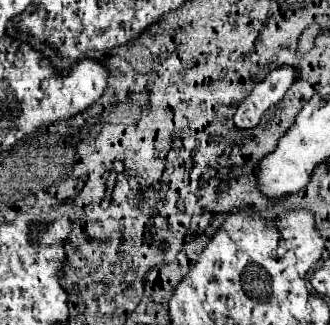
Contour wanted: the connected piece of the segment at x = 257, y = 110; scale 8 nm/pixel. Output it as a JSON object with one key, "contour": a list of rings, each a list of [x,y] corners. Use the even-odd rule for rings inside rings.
{"contour":[[[278,66],[270,70],[270,74],[264,80],[254,84],[250,96],[240,102],[236,114],[244,114],[244,118],[238,118],[234,114],[236,126],[254,128],[260,122],[262,114],[284,98],[284,94],[294,84],[294,80],[296,80],[296,70],[290,66]]]}

